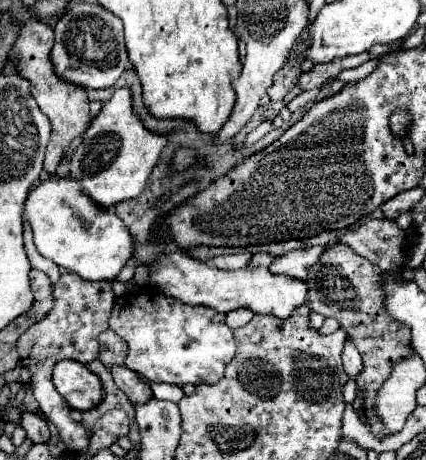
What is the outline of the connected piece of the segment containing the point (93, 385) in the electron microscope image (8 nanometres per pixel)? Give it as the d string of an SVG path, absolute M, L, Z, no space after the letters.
M77 361L57 363L57 367L53 369L53 383L71 409L91 411L103 399L99 377Z

